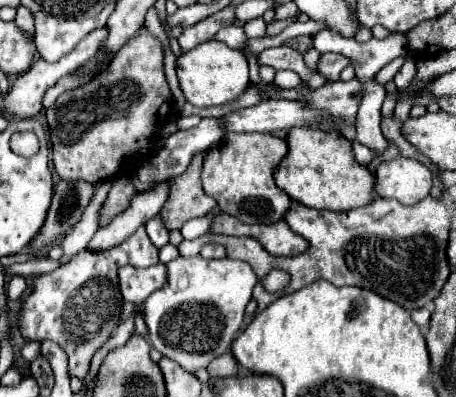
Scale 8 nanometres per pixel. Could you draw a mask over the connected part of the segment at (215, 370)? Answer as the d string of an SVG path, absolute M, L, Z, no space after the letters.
M226 351L224 355L216 357L206 369L208 369L210 377L230 377L230 375L238 373L238 363L236 363L236 359L232 357L232 353Z

